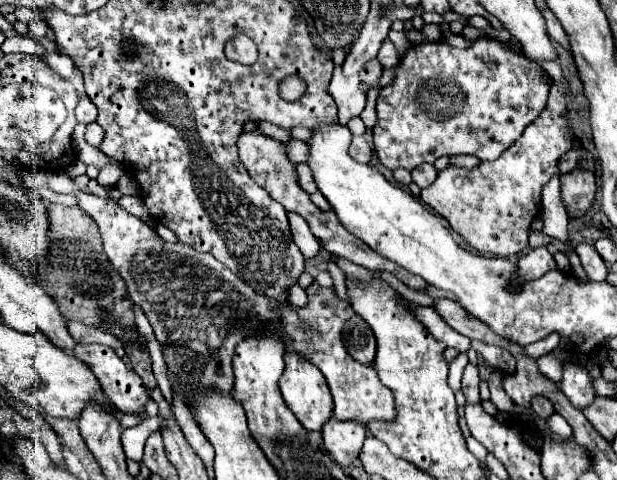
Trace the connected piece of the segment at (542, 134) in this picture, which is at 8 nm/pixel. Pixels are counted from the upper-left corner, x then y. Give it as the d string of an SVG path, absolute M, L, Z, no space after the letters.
M547 74L545 82L549 84L545 110L497 160L481 162L471 170L447 166L429 188L421 190L421 202L443 216L449 226L479 252L509 258L527 248L531 222L541 212L541 190L559 172L559 158L573 146L565 92Z

